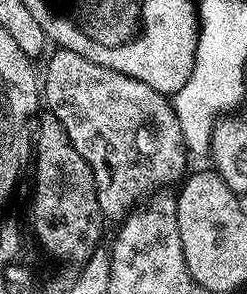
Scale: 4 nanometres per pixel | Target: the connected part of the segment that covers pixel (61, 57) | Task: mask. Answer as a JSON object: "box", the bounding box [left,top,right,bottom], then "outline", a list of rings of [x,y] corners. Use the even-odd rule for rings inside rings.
{"box":[41,49,187,217],"outline":[[[62,49],[50,52],[51,60],[47,63],[47,72],[42,72],[41,99],[46,110],[61,121],[73,149],[91,167],[95,178],[95,188],[99,190],[99,208],[104,216],[123,217],[136,206],[138,199],[146,197],[150,191],[171,183],[174,179],[182,180],[187,167],[187,148],[183,143],[181,127],[172,107],[172,100],[159,91],[149,89],[141,81],[125,73],[117,73],[108,67],[97,65],[81,53]]]}

